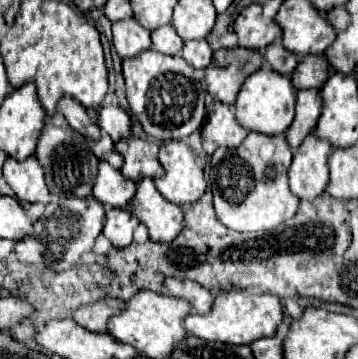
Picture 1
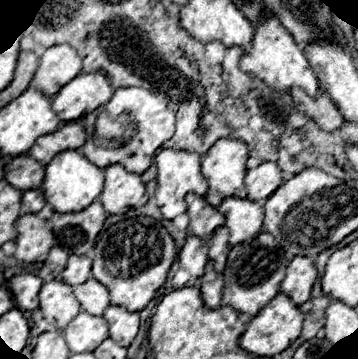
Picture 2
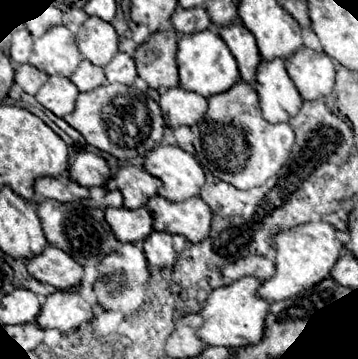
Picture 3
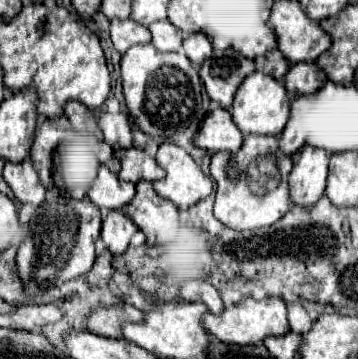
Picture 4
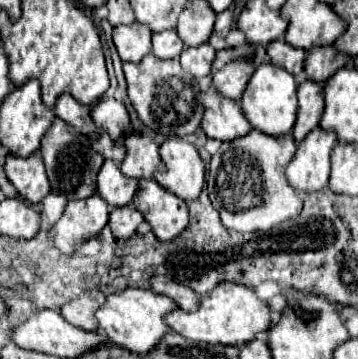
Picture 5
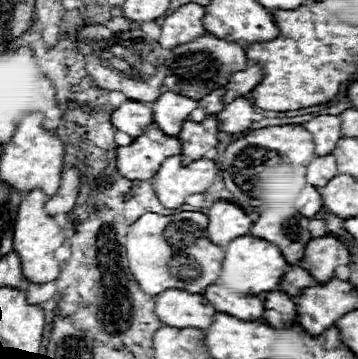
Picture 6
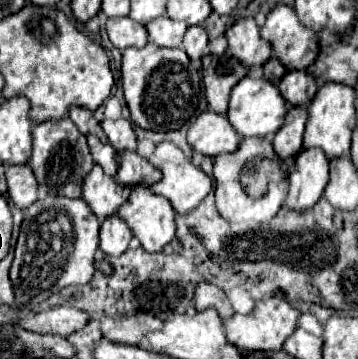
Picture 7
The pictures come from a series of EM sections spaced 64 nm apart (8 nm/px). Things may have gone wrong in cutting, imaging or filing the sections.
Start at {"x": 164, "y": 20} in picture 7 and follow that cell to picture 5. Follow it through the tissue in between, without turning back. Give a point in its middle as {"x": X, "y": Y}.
{"x": 167, "y": 45}

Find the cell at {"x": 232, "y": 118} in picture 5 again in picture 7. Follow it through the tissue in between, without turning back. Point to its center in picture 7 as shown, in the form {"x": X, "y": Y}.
{"x": 211, "y": 135}

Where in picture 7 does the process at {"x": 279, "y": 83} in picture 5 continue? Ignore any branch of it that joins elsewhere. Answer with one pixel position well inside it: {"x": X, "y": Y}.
{"x": 256, "y": 109}

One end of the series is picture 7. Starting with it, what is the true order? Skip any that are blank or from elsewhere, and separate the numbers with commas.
7, 2, 4, 6, 1, 3, 5

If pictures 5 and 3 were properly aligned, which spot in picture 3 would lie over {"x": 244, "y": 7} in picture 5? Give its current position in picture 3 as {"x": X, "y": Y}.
{"x": 130, "y": 2}

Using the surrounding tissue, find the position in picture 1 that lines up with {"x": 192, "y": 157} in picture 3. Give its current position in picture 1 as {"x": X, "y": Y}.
{"x": 203, "y": 169}

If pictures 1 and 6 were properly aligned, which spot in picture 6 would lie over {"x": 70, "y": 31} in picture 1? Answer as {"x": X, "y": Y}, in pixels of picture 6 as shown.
{"x": 330, "y": 74}

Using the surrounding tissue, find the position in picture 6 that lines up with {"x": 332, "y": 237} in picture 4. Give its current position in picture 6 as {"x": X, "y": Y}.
{"x": 118, "y": 331}

